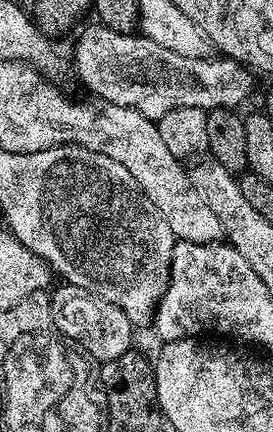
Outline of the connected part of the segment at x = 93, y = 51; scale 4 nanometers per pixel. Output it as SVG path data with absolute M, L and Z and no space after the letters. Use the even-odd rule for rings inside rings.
M93 23L93 26L77 41L77 73L81 81L106 105L131 107L139 115L158 122L163 115L176 108L191 107L203 110L237 109L249 97L253 89L254 74L246 66L232 61L224 55L188 57L176 51L167 51L151 39L136 32L120 33L111 31L106 25Z

